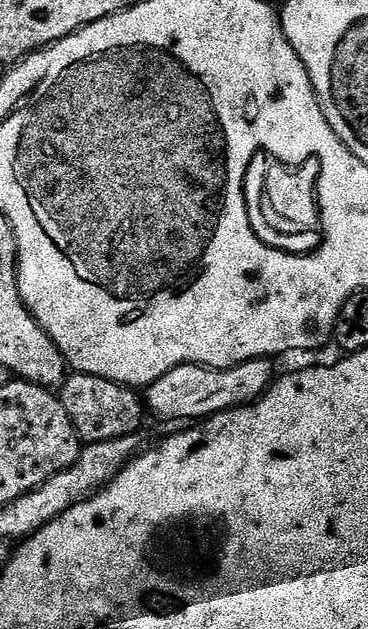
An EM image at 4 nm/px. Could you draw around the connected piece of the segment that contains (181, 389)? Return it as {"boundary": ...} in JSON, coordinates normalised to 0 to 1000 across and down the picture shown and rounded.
{"boundary":[[[734,569],[677,572],[644,579],[639,585],[557,585],[549,579],[492,579],[457,595],[424,601],[424,607],[394,612],[391,649],[429,668],[516,668],[505,671],[546,671],[601,655],[633,655],[639,649],[666,649],[671,642],[693,642],[731,620],[750,603],[747,574]]]}

